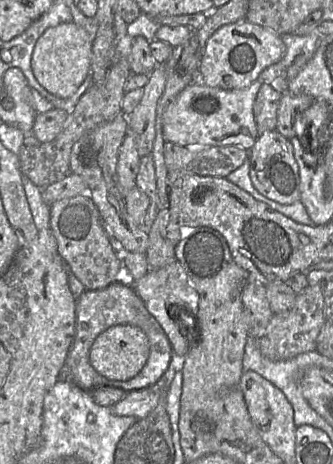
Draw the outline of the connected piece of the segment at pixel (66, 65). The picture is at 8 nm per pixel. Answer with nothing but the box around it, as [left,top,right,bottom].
[31,21,93,97]

